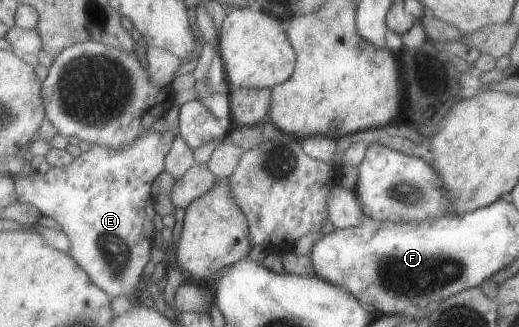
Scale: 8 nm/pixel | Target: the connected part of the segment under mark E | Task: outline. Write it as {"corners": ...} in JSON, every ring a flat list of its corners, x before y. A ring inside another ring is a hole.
{"corners":[[177,105,166,114,169,130,165,134,152,129,133,145,123,149,92,145,87,153,81,154,69,167,52,166,47,173,32,171,29,175,16,176,20,202,32,203,45,216,51,216,64,228,72,242,70,254,77,258,94,282,114,298,127,296,135,301,145,286,144,272,146,266,152,262,152,250,155,247,154,218,158,216,154,182,167,170,167,158,181,129,181,114,182,107]]}

